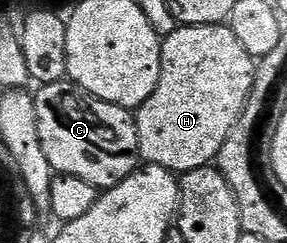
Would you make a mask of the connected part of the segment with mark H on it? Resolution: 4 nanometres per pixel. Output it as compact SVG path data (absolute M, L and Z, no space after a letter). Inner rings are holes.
M180 25L176 31L163 36L160 44L158 85L154 93L150 93L148 100L134 111L141 160L145 164L173 173L209 166L222 149L226 137L230 137L230 129L234 129L250 97L256 80L257 66L257 60L253 59L250 53L246 53L242 41L234 37L231 27L227 25Z

